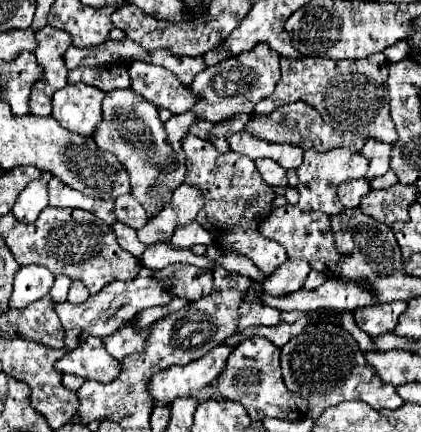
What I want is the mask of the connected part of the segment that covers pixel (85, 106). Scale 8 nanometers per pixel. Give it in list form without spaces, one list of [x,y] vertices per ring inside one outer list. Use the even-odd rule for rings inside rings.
[[[67,84],[53,94],[53,118],[67,130],[93,136],[101,124],[101,102],[105,92],[87,84]]]

